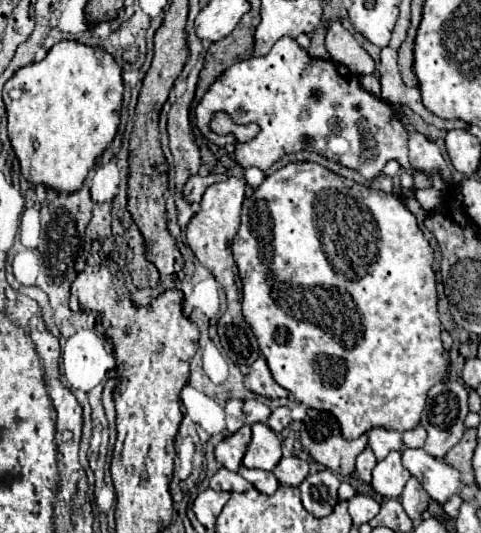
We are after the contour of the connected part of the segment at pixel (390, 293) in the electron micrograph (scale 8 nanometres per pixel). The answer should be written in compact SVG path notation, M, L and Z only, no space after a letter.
M309 161L289 163L283 169L275 171L273 175L265 177L265 181L255 189L253 197L243 201L241 227L233 239L231 249L233 249L233 257L239 267L239 277L245 289L243 301L241 301L243 315L259 341L259 349L267 359L273 379L281 387L293 393L297 401L309 407L333 413L341 425L341 433L345 439L357 439L359 435L371 431L373 427L407 431L419 423L419 417L425 409L427 391L435 383L443 381L449 363L443 357L443 343L439 339L441 321L437 311L433 249L425 239L425 235L421 233L415 215L407 211L405 203L397 195L359 185L353 179L341 177L317 163L309 163Z

